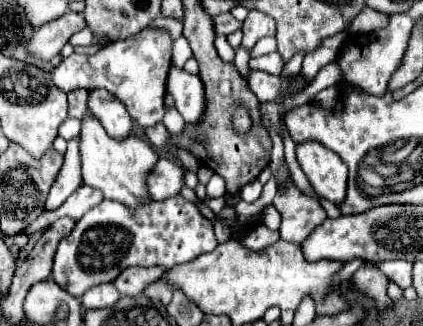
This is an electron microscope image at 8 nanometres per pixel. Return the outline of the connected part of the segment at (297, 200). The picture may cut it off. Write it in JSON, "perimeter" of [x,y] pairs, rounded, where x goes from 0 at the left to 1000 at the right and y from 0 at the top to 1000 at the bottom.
{"perimeter":[[[693,555],[678,567],[674,586],[655,592],[650,641],[669,660],[664,702],[660,702],[664,733],[702,752],[726,727],[726,709],[735,709],[740,696],[749,696],[773,672],[764,635],[740,604],[721,604],[693,567]]]}

